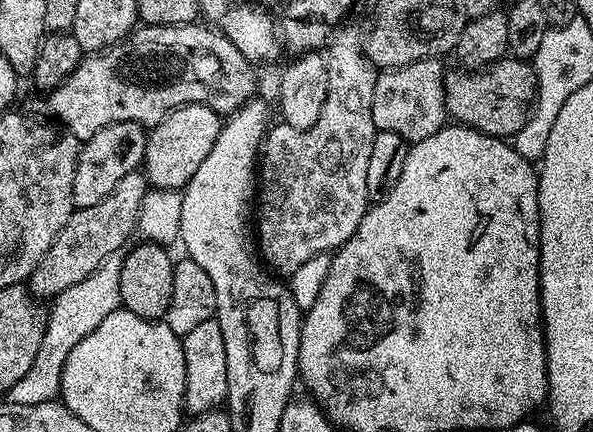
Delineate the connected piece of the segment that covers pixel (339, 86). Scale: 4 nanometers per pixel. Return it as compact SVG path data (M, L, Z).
M345 24L334 30L327 43L329 55L324 55L323 58L323 69L327 76L327 96L323 100L323 108L319 112L319 120L315 120L315 124L311 124L311 128L300 131L299 136L289 136L293 138L266 137L263 142L263 149L259 154L259 189L255 195L255 238L259 243L260 257L274 271L285 270L284 272L292 272L295 268L299 268L299 264L307 264L307 260L311 260L317 254L329 254L336 251L337 247L345 243L357 231L361 223L361 217L365 215L365 211L371 202L367 192L367 163L371 160L373 135L377 133L371 116L371 96L375 92L378 71L369 63L369 57L363 53L362 31L359 32L355 27L349 25Z

